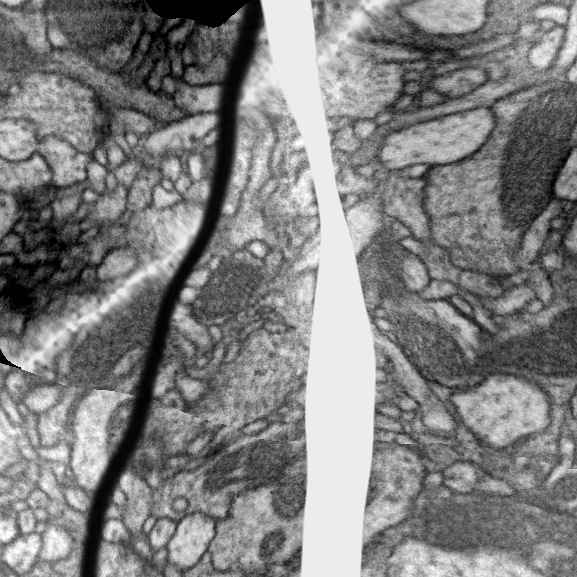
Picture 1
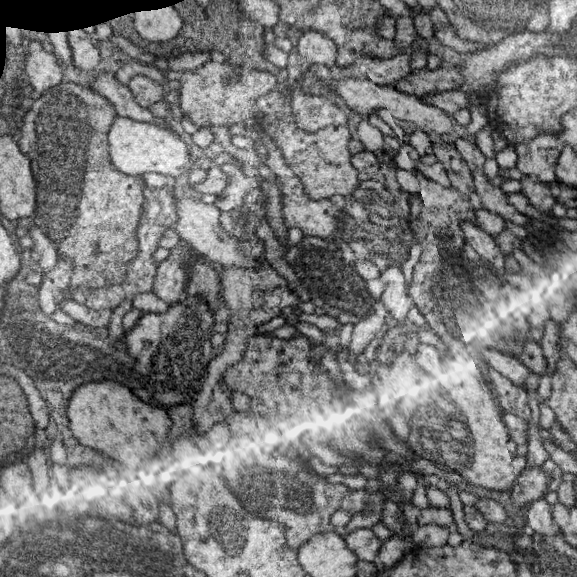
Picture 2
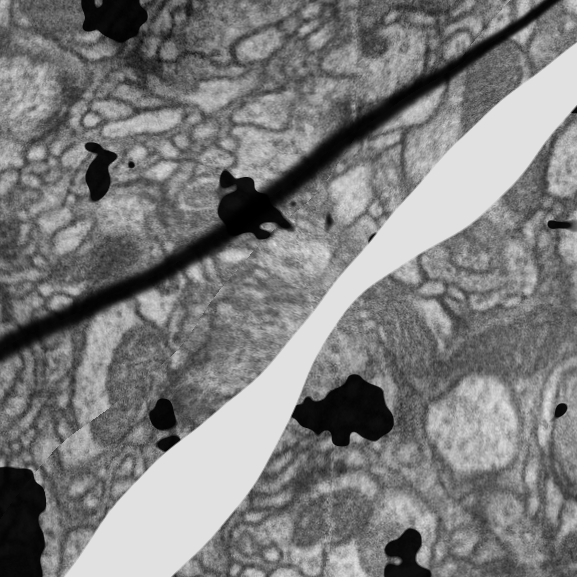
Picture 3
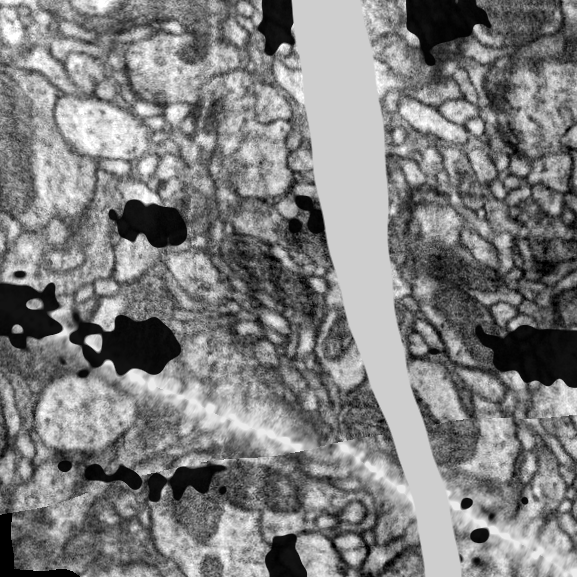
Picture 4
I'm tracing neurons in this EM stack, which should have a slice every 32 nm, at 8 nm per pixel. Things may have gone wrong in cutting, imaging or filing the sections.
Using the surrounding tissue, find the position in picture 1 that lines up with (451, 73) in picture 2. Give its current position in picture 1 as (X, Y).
(137, 93)

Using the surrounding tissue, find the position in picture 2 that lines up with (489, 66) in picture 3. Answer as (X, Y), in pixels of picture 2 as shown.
(68, 115)

